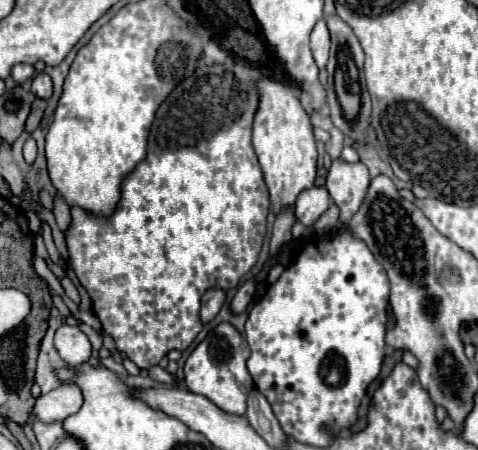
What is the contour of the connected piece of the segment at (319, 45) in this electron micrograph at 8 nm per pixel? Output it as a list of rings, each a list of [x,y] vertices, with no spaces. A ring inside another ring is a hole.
[[[324,20],[316,22],[316,26],[312,30],[312,36],[310,36],[310,46],[312,46],[316,66],[324,68],[326,62],[328,62],[328,50],[330,50],[330,34],[328,34],[328,28],[326,28]]]

